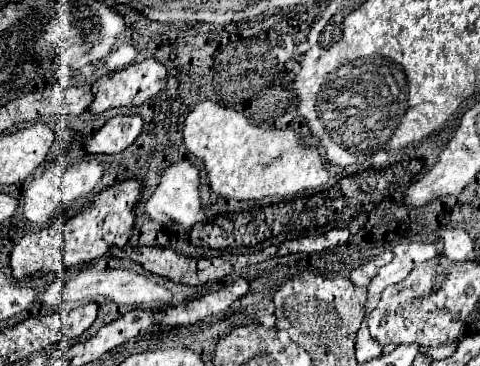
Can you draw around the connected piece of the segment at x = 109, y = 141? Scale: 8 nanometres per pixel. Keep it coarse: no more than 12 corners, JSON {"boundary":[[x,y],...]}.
{"boundary":[[142,115],[112,117],[84,145],[120,153],[142,133]]}

